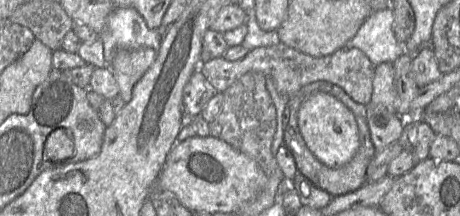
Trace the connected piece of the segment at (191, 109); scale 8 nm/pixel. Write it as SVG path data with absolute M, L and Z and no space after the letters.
M200 65L183 89L183 106L190 117L201 115L202 110L216 91L200 71Z

